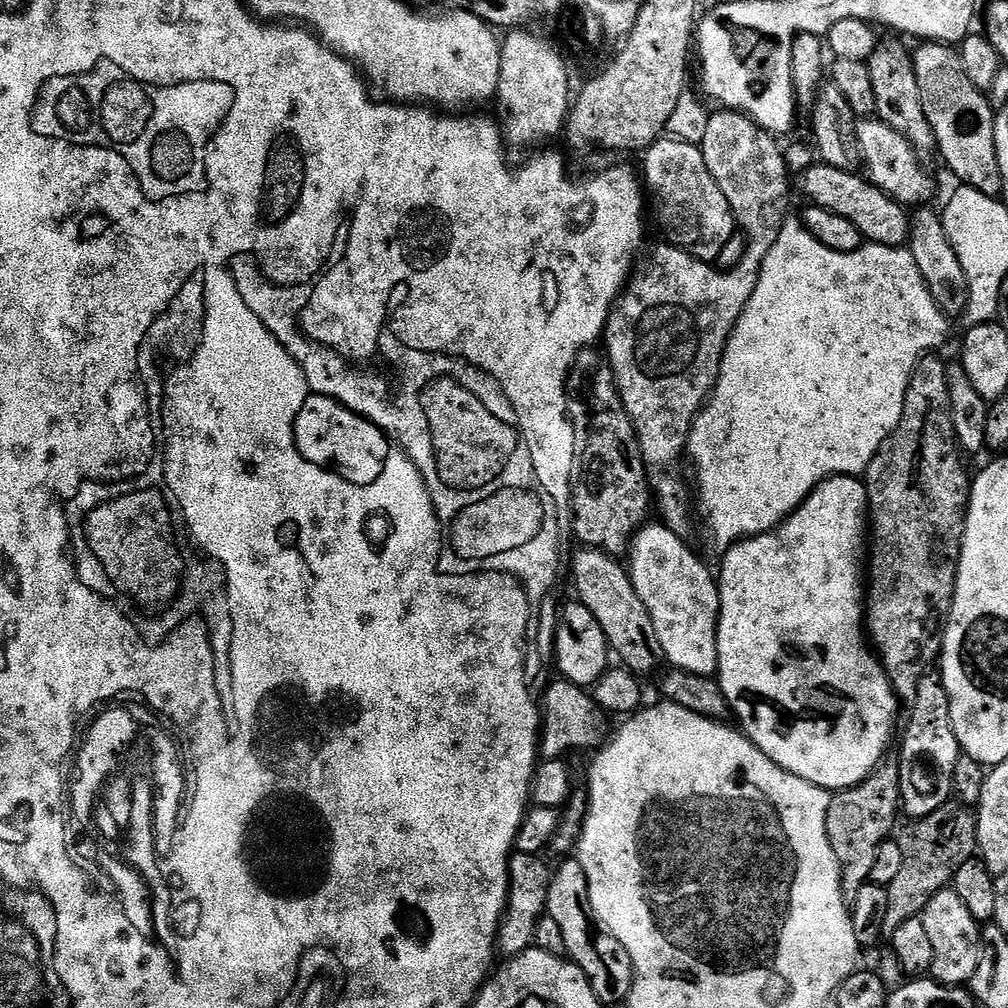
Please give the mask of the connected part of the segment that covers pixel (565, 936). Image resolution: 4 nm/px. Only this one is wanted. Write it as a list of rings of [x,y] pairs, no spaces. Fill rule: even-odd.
[[[568,858],[560,869],[551,873],[548,881],[548,901],[546,914],[554,918],[558,930],[562,934],[562,942],[567,959],[571,960],[586,974],[594,994],[601,1005],[623,1005],[632,992],[632,963],[630,954],[609,932],[599,927],[592,914],[586,870],[582,870],[579,859]]]

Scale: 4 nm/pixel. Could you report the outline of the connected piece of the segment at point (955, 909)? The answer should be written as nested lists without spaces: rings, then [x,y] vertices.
[[[951,887],[943,888],[941,892],[934,894],[934,898],[930,898],[930,902],[923,910],[922,919],[926,926],[926,935],[930,937],[930,946],[934,946],[931,979],[940,984],[967,985],[971,981],[974,970],[978,970],[978,962],[980,961],[980,944],[978,941],[982,936],[981,925],[970,914],[970,910],[966,910],[962,898],[958,898],[958,894]]]

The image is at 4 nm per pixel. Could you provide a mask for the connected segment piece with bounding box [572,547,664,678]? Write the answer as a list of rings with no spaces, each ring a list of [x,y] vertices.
[[[581,547],[578,550],[572,558],[572,578],[577,601],[586,606],[598,620],[609,649],[614,654],[616,652],[623,667],[642,678],[653,671],[654,674],[663,665],[664,651],[654,631],[649,610],[633,586],[631,573],[617,557],[594,548]]]

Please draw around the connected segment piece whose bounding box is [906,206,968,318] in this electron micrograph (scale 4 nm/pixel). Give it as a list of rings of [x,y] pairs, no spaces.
[[[920,206],[911,213],[906,247],[918,266],[918,274],[922,274],[930,298],[934,298],[941,312],[955,318],[968,307],[968,274],[958,262],[958,254],[954,254],[954,246],[948,240],[941,213],[931,212],[930,209]]]

